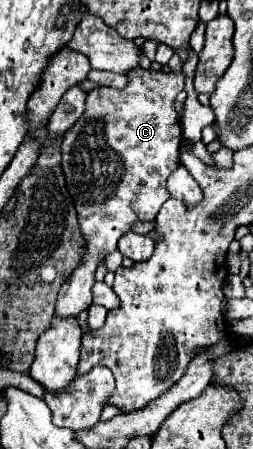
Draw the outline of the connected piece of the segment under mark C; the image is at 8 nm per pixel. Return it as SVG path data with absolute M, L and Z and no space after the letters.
M133 69L127 73L127 77L129 77L129 85L121 91L113 87L99 87L89 91L83 117L63 137L61 167L67 179L69 193L75 201L81 233L87 241L87 255L83 259L85 265L79 265L73 271L71 279L63 283L57 295L55 315L59 317L77 317L81 311L85 311L91 305L91 287L95 283L93 273L99 261L103 261L107 253L117 249L119 237L123 237L131 229L131 223L153 221L161 205L171 197L167 195L165 183L167 183L167 177L179 165L179 147L183 141L179 115L173 107L173 101L177 93L183 91L185 87L185 75L169 73L169 71L163 71L163 75L153 75L153 71Z

